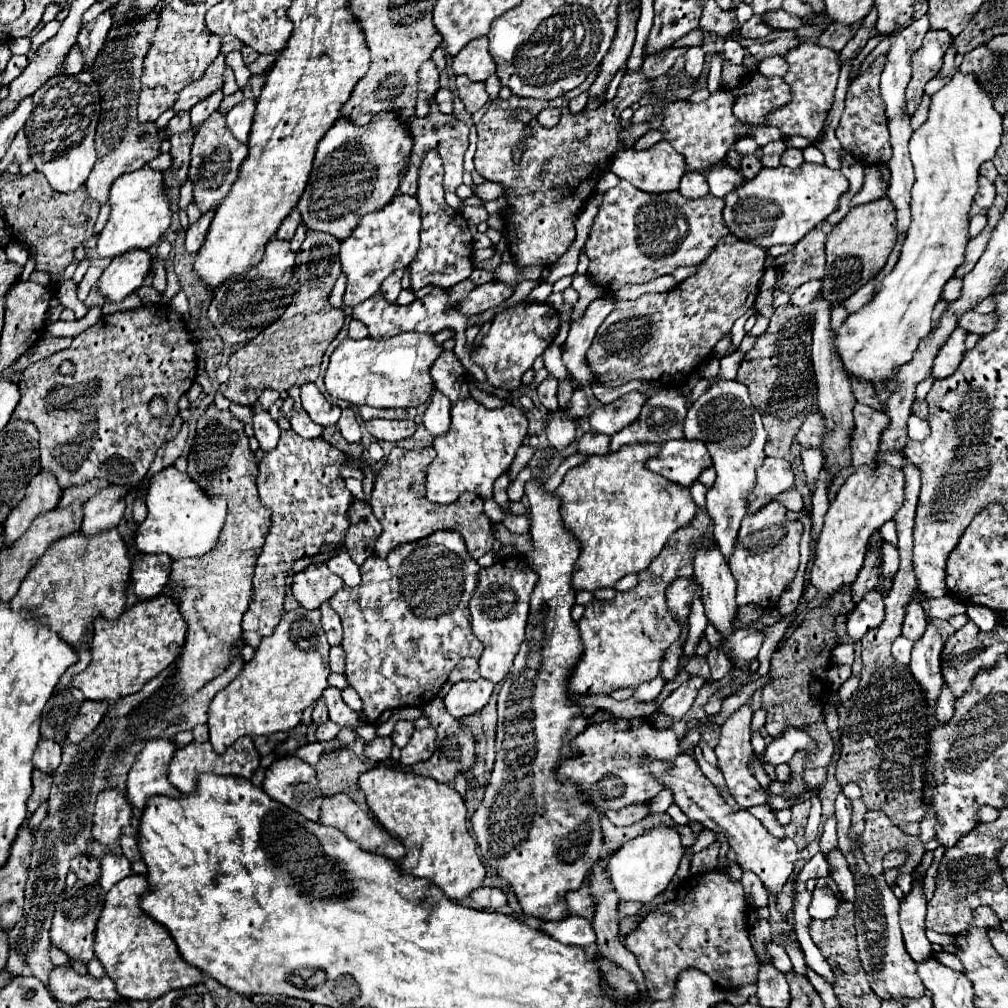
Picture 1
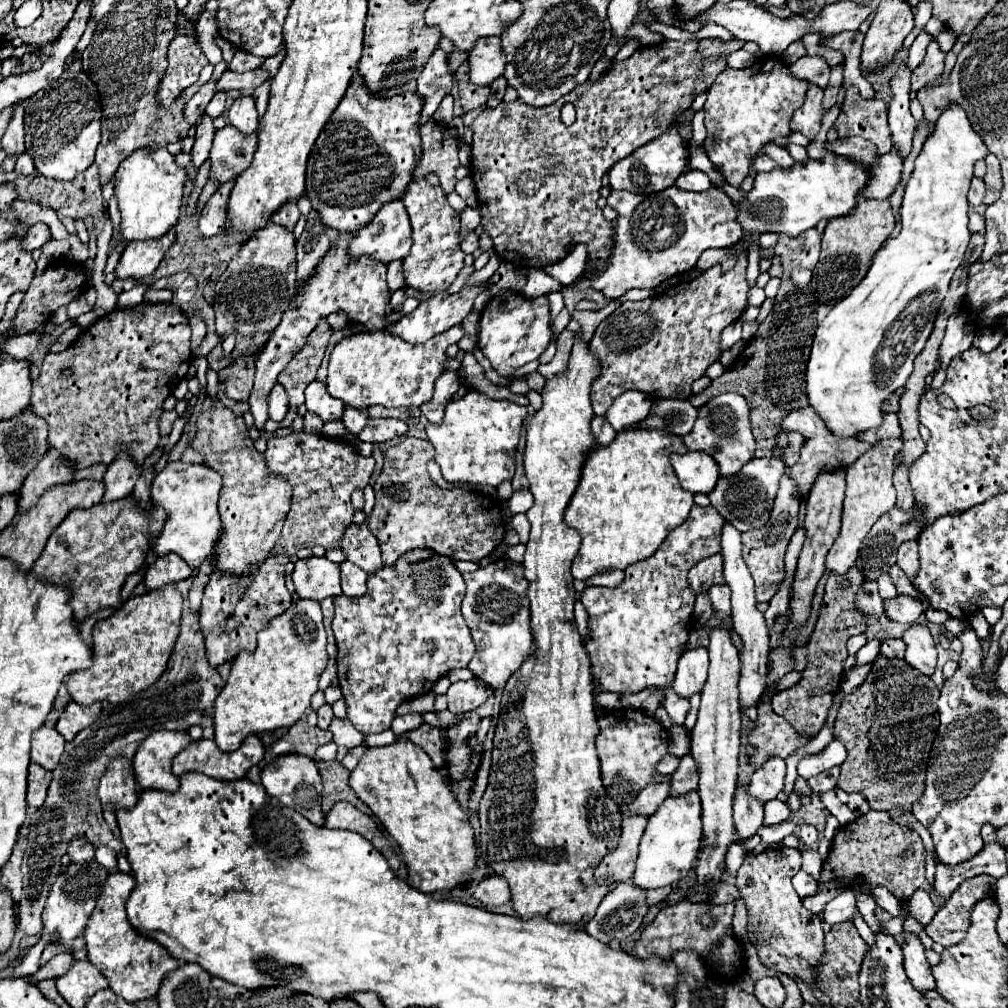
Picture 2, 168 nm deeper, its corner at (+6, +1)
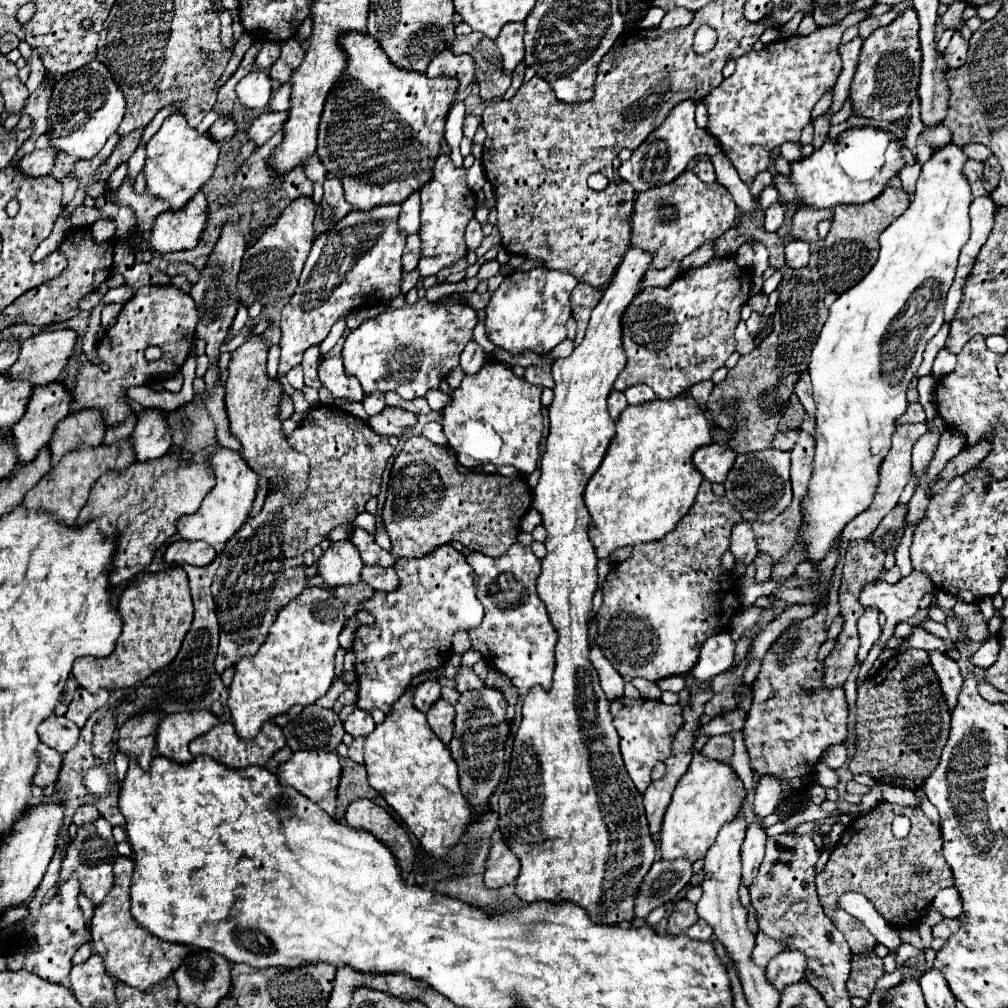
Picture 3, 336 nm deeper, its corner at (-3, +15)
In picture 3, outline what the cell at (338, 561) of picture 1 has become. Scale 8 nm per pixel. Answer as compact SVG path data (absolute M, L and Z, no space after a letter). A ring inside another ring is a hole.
M362 566L360 572L362 582L370 584L374 590L386 590L390 592L394 586L398 586L398 578L394 576L392 568L382 568L382 566Z

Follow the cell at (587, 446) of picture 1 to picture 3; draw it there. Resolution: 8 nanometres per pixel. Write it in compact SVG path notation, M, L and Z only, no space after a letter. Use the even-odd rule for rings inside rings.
M610 392L608 396L608 414L612 420L618 420L618 416L622 414L622 410L628 406L626 398L622 392Z

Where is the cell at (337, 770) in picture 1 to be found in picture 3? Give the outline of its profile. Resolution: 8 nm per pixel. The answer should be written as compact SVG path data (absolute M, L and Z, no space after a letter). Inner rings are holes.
M340 756L342 762L342 776L340 776L340 784L338 784L338 794L336 794L336 818L344 820L344 812L346 806L352 800L358 798L370 798L374 802L378 802L378 792L368 784L366 780L366 770L362 764L354 764L346 758Z

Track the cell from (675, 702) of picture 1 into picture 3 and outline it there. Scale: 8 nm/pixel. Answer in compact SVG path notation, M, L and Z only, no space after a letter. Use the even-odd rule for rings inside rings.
M720 632L710 636L702 648L698 662L692 668L694 678L700 680L710 680L712 676L728 670L734 662L734 640L728 636L728 632Z

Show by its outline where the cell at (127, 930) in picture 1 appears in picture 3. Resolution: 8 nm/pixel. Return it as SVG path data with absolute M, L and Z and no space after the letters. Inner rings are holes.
M120 856L114 862L114 888L110 890L110 896L106 898L106 902L102 902L94 910L90 930L92 930L94 952L102 956L106 970L118 982L146 990L146 988L166 980L174 972L174 968L178 968L178 964L182 964L182 960L188 954L188 946L162 942L156 936L152 936L146 928L138 926L138 922L130 914L132 874L134 874L134 860Z

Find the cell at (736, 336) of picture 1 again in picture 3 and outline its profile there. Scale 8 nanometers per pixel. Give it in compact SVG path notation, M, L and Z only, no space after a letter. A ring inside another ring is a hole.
M770 184L770 186L766 186L766 188L762 190L762 194L758 196L758 204L762 206L762 210L766 210L770 204L774 204L774 202L776 202L776 198L778 198L776 188Z

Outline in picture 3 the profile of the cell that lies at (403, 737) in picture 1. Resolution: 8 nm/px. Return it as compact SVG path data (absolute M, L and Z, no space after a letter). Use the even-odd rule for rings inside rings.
M422 682L416 692L414 692L414 706L420 710L420 712L428 712L430 706L440 698L440 684L438 682Z

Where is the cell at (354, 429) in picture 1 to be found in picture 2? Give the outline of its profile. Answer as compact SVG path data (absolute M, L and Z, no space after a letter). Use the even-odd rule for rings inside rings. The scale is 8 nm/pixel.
M345 408L345 414L343 414L343 424L345 428L349 430L349 434L357 436L363 428L365 428L365 422L369 420L369 414L367 410L357 410L357 408Z

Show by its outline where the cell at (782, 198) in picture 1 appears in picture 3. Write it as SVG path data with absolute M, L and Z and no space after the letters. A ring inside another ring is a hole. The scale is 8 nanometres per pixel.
M852 128L840 134L836 140L826 140L820 150L814 150L808 158L800 158L796 162L790 162L790 176L776 174L774 176L774 186L780 194L780 198L788 204L798 204L798 206L810 206L810 208L830 208L836 204L866 204L874 200L890 182L892 176L900 172L904 166L904 160L898 152L896 138L880 128Z

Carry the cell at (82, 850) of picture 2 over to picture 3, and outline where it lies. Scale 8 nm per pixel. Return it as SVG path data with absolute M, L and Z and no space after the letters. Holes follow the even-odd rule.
M86 804L86 806L78 808L78 812L74 814L74 824L76 826L86 826L86 824L94 824L98 818L100 818L100 812L94 806Z

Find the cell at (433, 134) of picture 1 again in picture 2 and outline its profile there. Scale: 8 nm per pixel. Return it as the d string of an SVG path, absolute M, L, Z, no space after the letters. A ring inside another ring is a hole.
M429 120L427 124L421 126L421 140L423 140L423 156L417 164L415 178L435 172L443 192L451 194L457 184L455 170L459 168L457 140L449 134L445 126L437 126L435 120Z

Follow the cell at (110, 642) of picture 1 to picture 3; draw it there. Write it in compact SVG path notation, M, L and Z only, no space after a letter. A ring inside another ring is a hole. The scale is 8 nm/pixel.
M172 566L156 574L134 578L120 596L118 612L124 624L114 652L106 658L84 656L74 662L74 678L88 692L96 692L100 688L116 690L136 686L140 680L146 680L160 668L166 668L176 658L194 614L184 568Z

